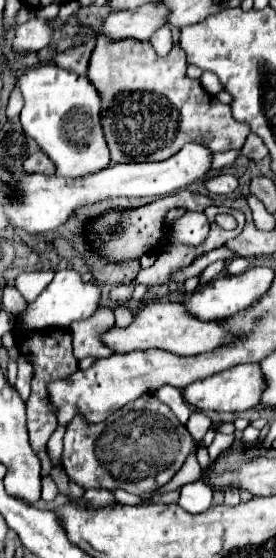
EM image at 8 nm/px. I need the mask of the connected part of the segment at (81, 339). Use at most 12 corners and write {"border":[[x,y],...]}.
{"border":[[110,306],[72,322],[74,356],[108,354],[102,330],[114,324]]}

